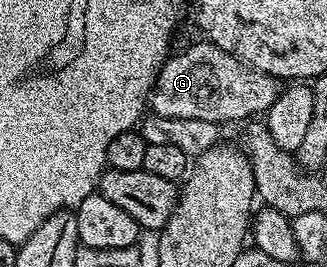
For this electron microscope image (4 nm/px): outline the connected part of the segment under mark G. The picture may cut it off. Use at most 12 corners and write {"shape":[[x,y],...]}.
{"shape":[[216,44],[171,53],[150,90],[160,116],[265,115],[279,79]]}

